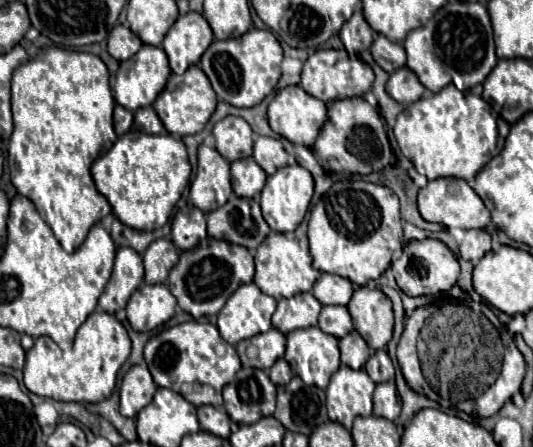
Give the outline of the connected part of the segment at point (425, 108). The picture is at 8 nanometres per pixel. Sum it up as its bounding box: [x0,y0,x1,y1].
[394,85,510,181]

